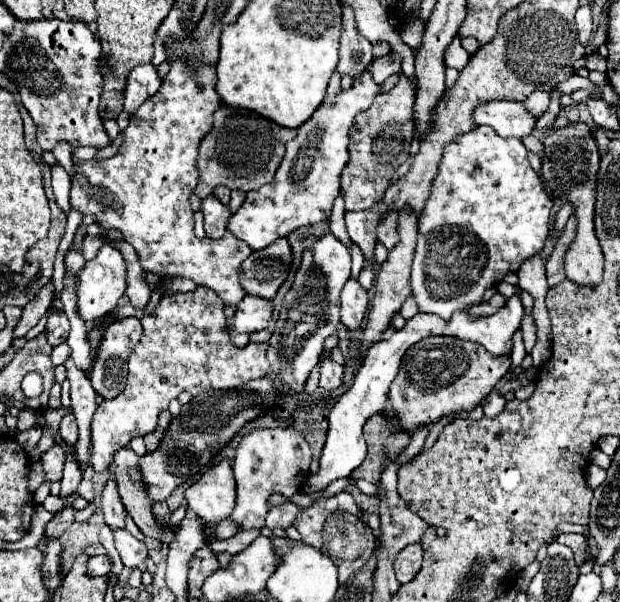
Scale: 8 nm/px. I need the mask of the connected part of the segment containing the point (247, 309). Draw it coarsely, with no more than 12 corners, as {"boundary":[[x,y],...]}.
{"boundary":[[260,296],[238,304],[234,328],[252,334],[268,328],[274,304]]}

